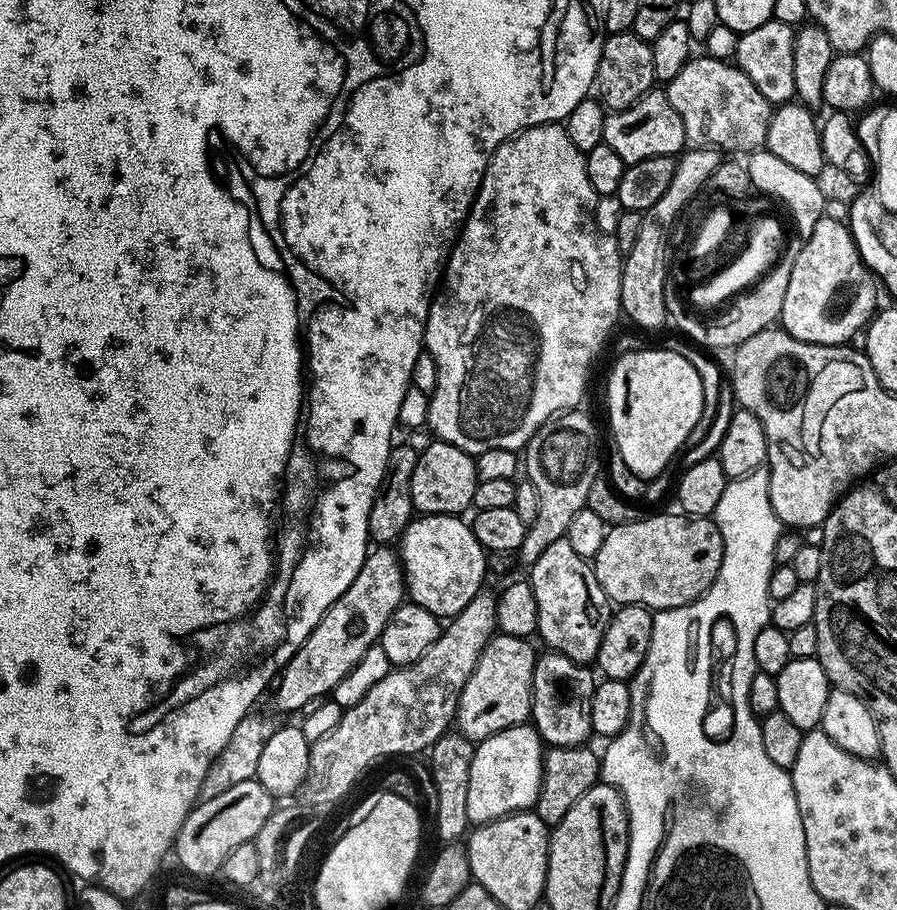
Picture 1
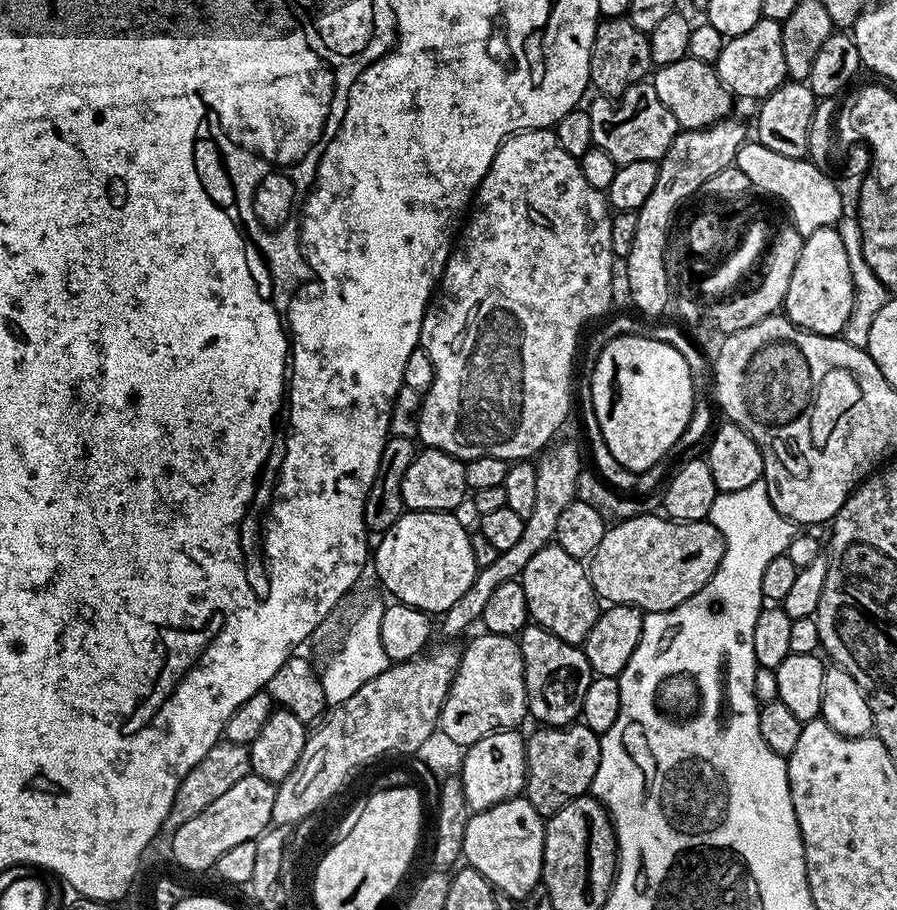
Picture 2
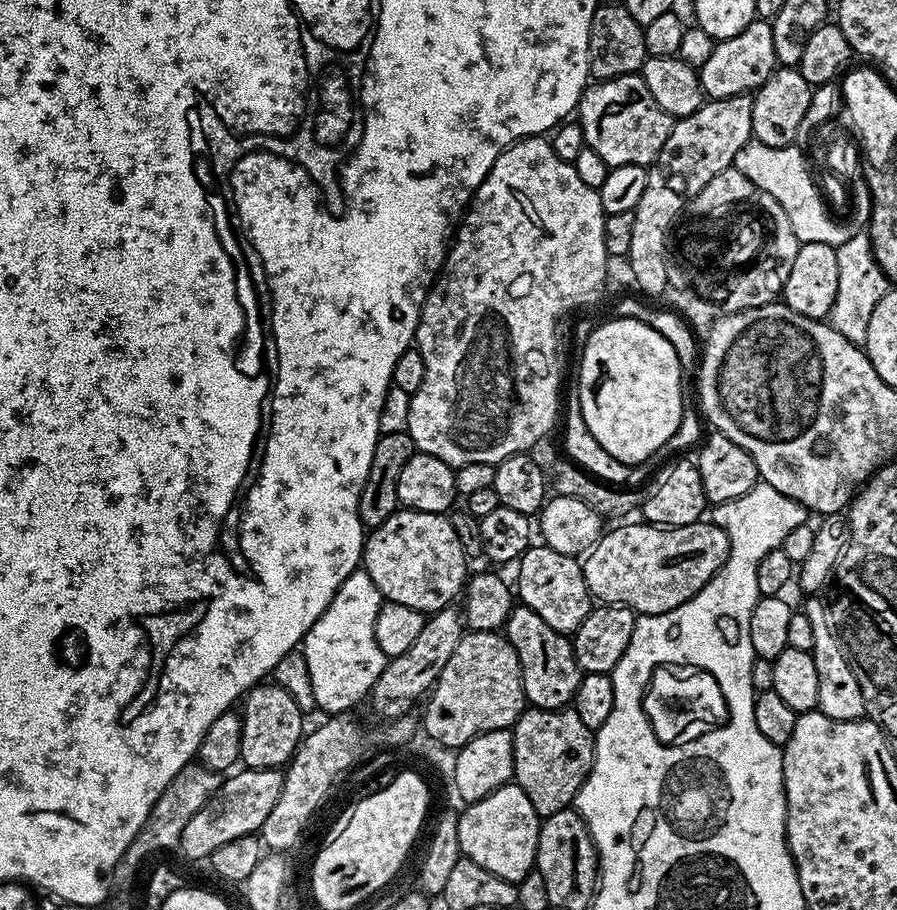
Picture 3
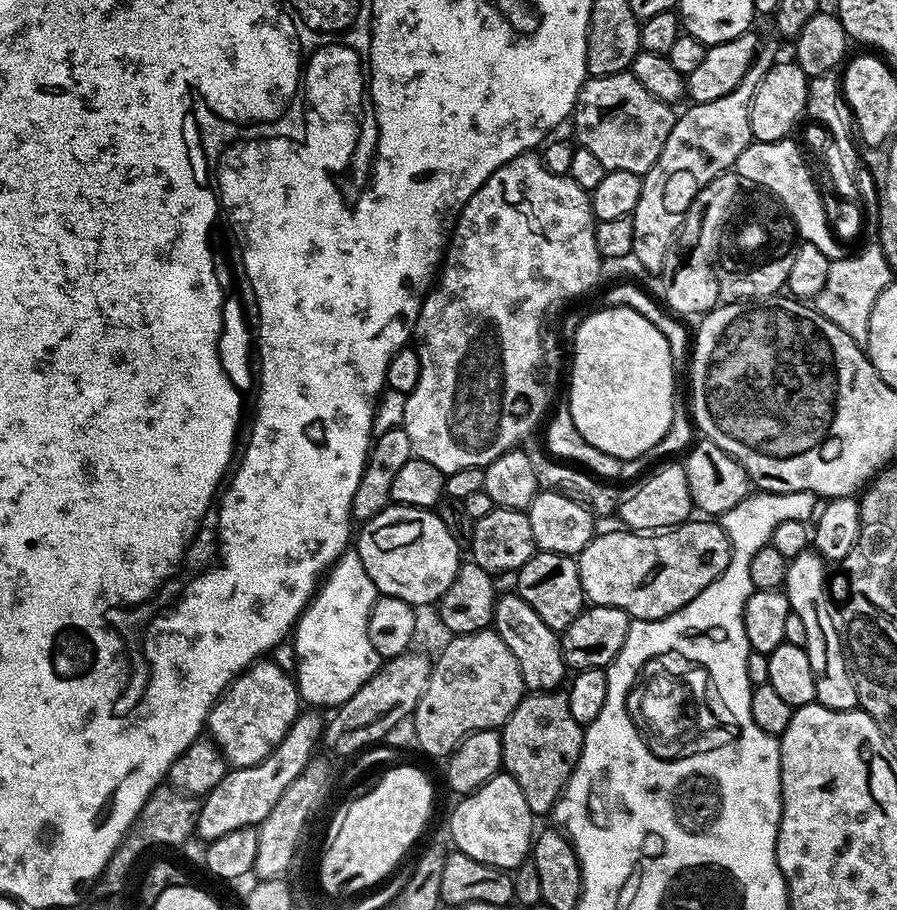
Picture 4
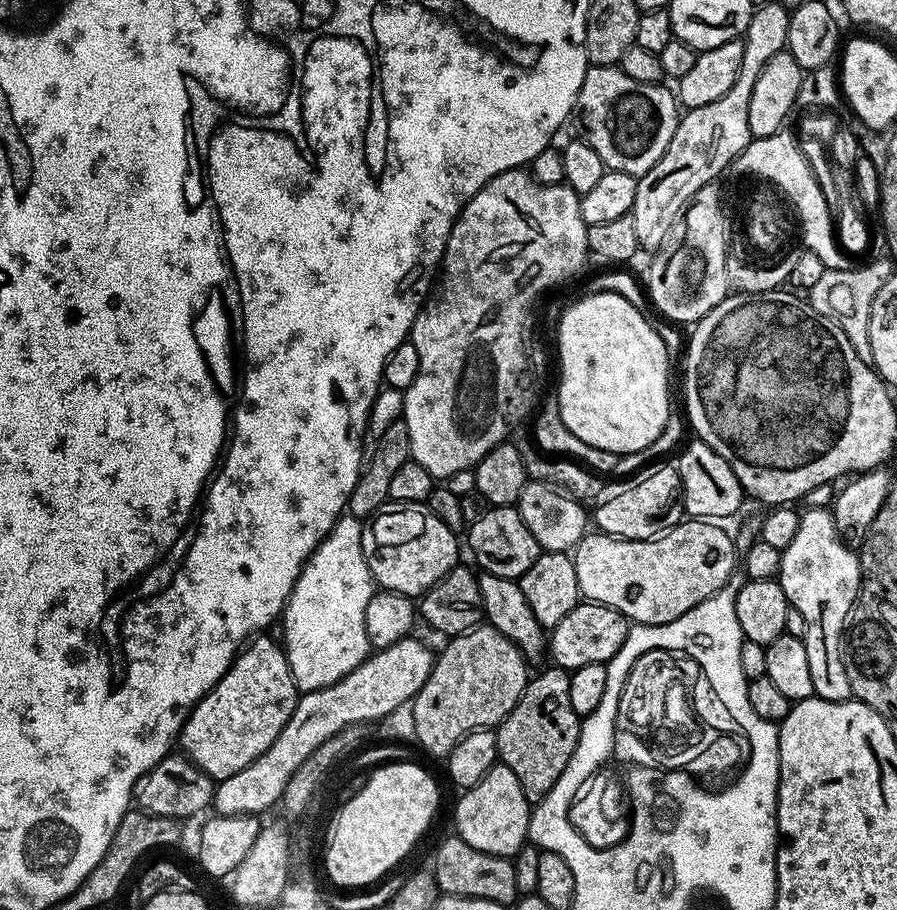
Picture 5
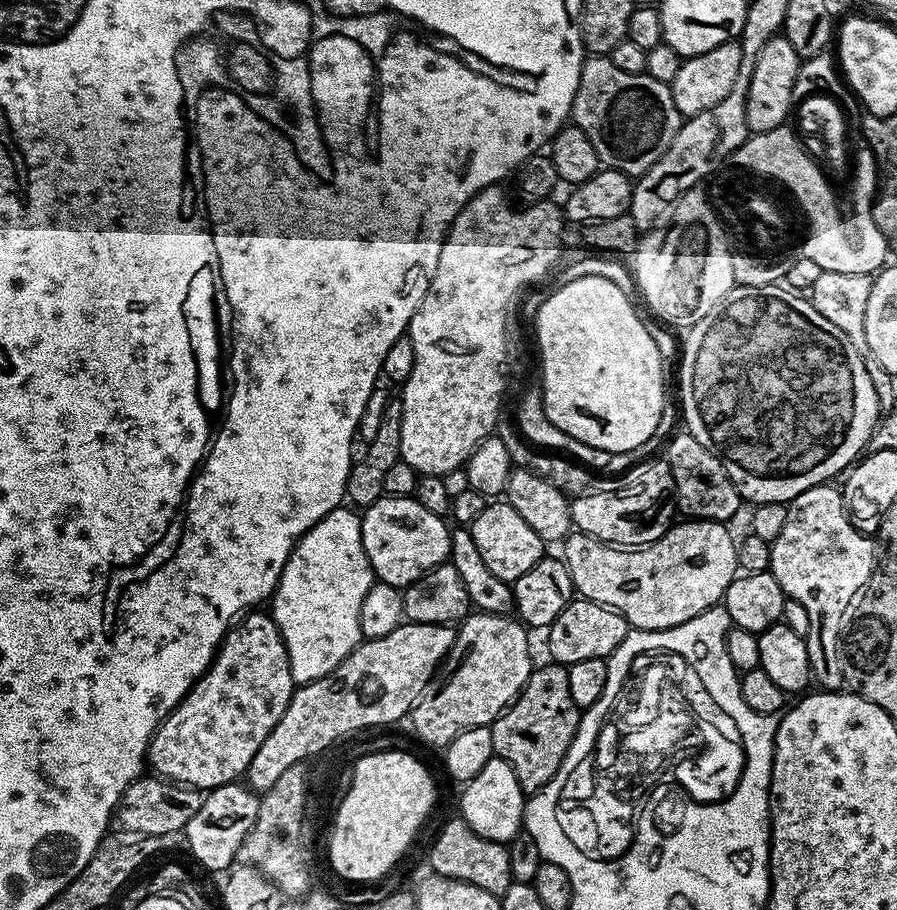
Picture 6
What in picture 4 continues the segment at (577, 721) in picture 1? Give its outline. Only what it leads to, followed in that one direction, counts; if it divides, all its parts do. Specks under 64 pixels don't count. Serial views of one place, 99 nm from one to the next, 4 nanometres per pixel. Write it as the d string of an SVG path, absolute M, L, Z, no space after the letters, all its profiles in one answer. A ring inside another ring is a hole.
M519 594L511 595L501 595L496 601L492 615L494 630L500 635L502 642L510 646L510 654L514 654L518 670L522 670L525 689L528 692L555 692L565 683L570 672L568 665L564 663L560 636L553 628L546 626L546 622L542 622L538 614L534 614L532 607Z

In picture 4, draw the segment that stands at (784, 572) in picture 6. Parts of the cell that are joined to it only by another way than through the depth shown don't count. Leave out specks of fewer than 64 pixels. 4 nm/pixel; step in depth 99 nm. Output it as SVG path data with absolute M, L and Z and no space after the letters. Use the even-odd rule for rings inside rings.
M809 550L787 561L787 572L782 591L788 597L791 612L806 622L804 649L810 658L810 670L814 670L815 703L830 710L850 710L859 705L860 699L854 686L852 673L848 671L848 657L844 654L844 642L838 631L838 620L832 617L832 604L828 601L828 576L824 573L826 561L819 552Z

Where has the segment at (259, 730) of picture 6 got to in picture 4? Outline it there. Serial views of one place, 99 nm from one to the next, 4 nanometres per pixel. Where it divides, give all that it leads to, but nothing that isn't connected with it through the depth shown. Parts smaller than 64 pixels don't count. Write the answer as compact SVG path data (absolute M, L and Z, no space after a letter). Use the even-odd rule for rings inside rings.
M261 658L245 668L220 695L208 715L206 732L232 768L245 768L272 753L301 711L295 679L289 673L287 676L272 658Z

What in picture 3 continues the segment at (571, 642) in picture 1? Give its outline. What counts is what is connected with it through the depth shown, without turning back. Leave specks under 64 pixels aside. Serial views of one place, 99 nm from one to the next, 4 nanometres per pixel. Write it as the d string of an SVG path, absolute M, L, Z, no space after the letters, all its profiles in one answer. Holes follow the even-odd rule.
M529 546L518 561L520 573L514 579L514 588L518 593L519 603L534 610L534 614L538 614L538 618L542 618L542 622L546 622L546 626L550 626L555 632L574 634L594 607L594 597L586 586L581 561L547 546L536 547Z

